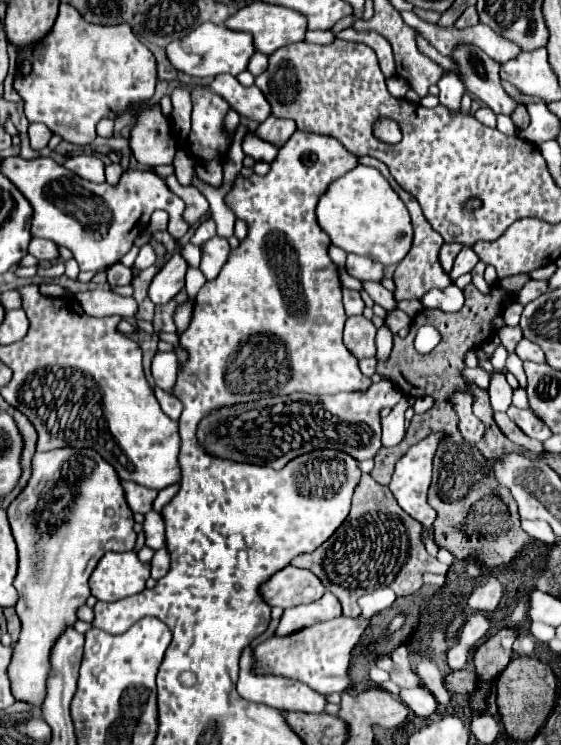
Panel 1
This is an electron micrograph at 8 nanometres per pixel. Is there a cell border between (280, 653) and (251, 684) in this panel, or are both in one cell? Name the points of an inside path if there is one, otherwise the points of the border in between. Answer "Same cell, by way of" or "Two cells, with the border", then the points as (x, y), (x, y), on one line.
Two cells, with the border (253, 649), (253, 672), (255, 674), (259, 676), (281, 677), (283, 680), (299, 682), (299, 684), (308, 685), (315, 692), (325, 696)

